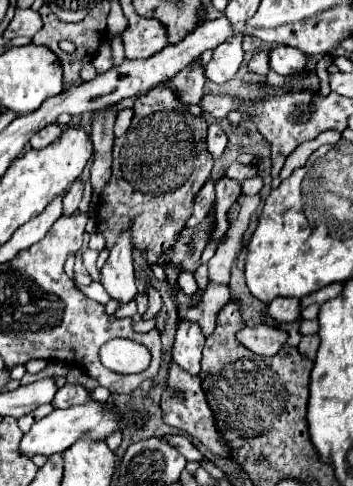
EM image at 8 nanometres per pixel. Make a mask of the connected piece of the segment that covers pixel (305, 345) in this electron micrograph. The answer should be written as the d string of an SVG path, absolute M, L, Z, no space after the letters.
M318 335L316 337L302 337L300 345L298 345L298 351L304 355L304 357L316 357L316 351L318 351L318 345L320 345L320 339Z

